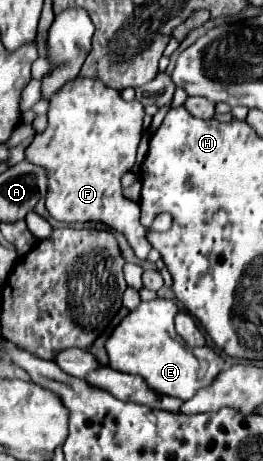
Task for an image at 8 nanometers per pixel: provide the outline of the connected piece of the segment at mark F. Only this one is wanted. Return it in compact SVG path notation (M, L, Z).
M73 78L57 94L53 94L49 104L49 126L35 134L31 146L25 150L25 158L37 166L43 166L49 176L49 192L47 192L47 210L55 220L77 224L77 222L103 222L105 226L121 232L129 246L133 248L139 260L145 260L151 244L145 238L145 228L139 222L141 210L139 204L127 200L121 194L121 176L131 170L135 164L135 154L139 146L139 138L143 132L143 104L139 100L125 102L121 94L93 78Z

